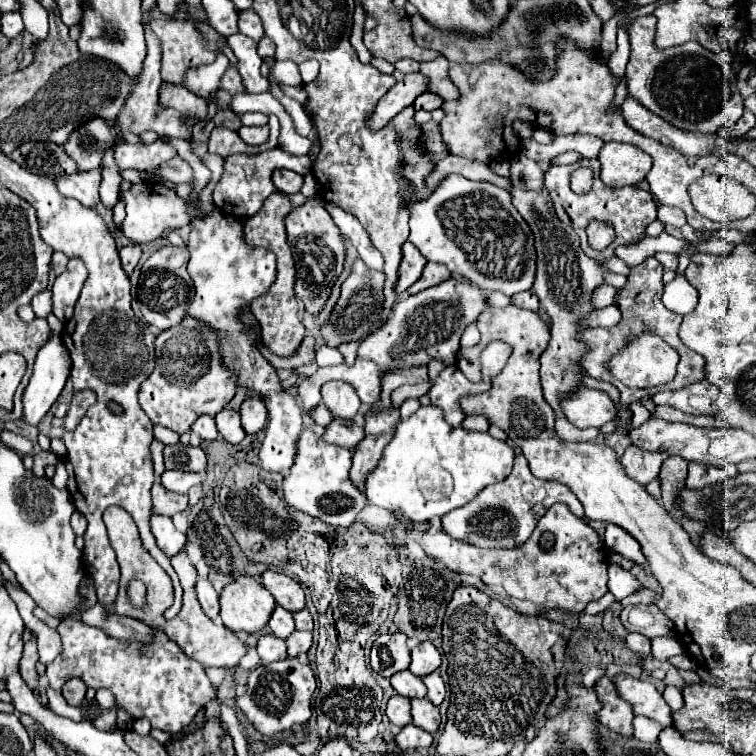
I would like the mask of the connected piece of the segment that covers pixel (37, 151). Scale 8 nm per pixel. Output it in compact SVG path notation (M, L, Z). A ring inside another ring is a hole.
M25 142L13 150L11 158L29 172L47 176L51 180L77 172L77 164L57 144Z

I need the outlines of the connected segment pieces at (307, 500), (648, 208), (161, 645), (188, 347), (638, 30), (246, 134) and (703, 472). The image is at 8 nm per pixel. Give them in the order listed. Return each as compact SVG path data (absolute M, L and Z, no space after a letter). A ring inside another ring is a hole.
M303 428L297 440L297 456L289 474L283 478L283 500L317 520L331 526L351 526L357 512L367 504L367 498L349 482L351 452L347 448L327 444L313 430Z
M583 158L583 160L579 160L577 164L579 164L579 168L581 168L581 166L587 166L587 168L593 170L593 178L595 178L595 180L593 180L593 188L591 188L589 194L577 196L577 194L571 190L571 186L569 186L569 176L571 176L571 172L573 172L571 164L569 164L569 166L551 166L551 168L545 172L545 188L555 190L555 194L559 196L561 206L563 206L565 214L569 216L573 230L575 230L575 232L579 234L579 238L581 238L581 248L583 248L583 252L585 252L587 256L595 258L595 260L609 260L609 258L615 256L615 248L617 248L619 244L631 244L631 242L637 242L639 238L643 238L645 226L651 224L651 222L657 218L657 206L655 206L655 202L653 202L653 196L651 196L649 192L641 190L641 188L619 188L619 190L607 188L607 186L599 180L599 164L597 164L597 158ZM593 218L609 222L609 224L615 228L615 234L617 234L615 242L613 242L609 248L601 250L601 252L599 252L599 250L591 250L589 244L587 244L587 236L585 236L585 226L587 226L587 222L593 220Z
M61 620L57 632L63 640L63 654L45 672L53 690L61 690L67 680L79 676L89 688L111 690L117 710L125 710L135 720L147 718L151 728L159 728L171 736L179 736L193 722L195 714L215 698L217 690L207 678L205 668L189 660L159 628L155 628L155 648L139 648L139 642L123 644L77 620Z
M185 316L179 326L161 332L155 340L155 370L141 384L139 404L153 420L165 428L185 434L203 416L215 416L235 394L235 378L219 362L219 340L215 332Z
M639 16L631 20L631 49L627 64L629 94L653 114L681 130L715 134L721 128L733 128L743 116L743 98L737 88L731 86L731 80L735 78L733 68L727 68L727 62L723 62L721 56L705 50L697 42L665 50L655 48L655 24L655 16Z
M241 126L237 132L247 144L263 144L269 136L269 126Z
M689 464L689 476L687 476L687 488L699 490L707 488L709 484L719 484L727 478L735 478L737 468L735 466L723 466L723 468L713 468L713 466L703 466L703 464Z

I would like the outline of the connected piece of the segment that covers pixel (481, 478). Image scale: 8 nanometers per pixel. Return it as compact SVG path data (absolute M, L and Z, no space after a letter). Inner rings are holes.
M421 406L411 418L397 424L391 444L387 444L379 466L367 478L367 498L387 510L401 510L409 520L423 522L435 516L443 516L467 502L471 502L481 488L505 480L513 468L515 452L507 442L491 438L487 432L467 432L461 426L449 426L435 406Z

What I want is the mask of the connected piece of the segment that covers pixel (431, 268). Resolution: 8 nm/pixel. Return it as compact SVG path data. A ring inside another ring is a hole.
M427 262L425 268L423 268L423 274L421 278L407 290L409 294L417 294L421 290L427 290L431 286L437 286L441 282L445 282L447 278L451 278L451 272L443 266L443 264L433 264L433 262Z

